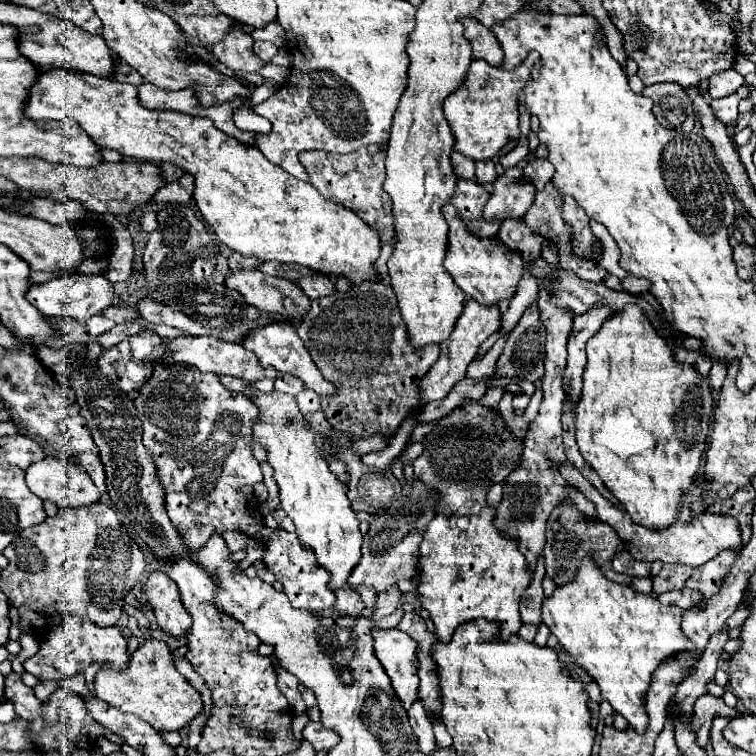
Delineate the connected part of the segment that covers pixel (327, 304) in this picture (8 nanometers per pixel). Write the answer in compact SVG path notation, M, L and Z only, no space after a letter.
M365 280L337 298L317 298L309 316L297 328L323 378L335 386L335 394L321 398L325 418L339 430L355 436L387 432L399 426L419 394L419 380L439 358L439 344L415 348L399 314L393 288L383 280Z

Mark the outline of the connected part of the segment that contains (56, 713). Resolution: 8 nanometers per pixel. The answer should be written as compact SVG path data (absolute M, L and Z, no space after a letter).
M11 672L7 678L7 698L13 700L16 713L19 718L27 718L31 730L35 730L35 744L41 750L53 750L53 748L83 748L89 750L95 746L97 736L103 734L103 726L95 722L87 710L87 704L83 696L75 694L69 688L59 688L51 698L41 704L33 693L33 689L26 686L21 675Z

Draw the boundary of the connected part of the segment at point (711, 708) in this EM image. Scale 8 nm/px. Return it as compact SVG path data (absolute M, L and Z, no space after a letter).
M703 694L693 708L693 730L697 730L697 742L699 746L707 746L709 742L709 728L711 720L717 716L727 716L734 718L740 716L741 712L737 708L729 708L723 698L717 698L713 694Z

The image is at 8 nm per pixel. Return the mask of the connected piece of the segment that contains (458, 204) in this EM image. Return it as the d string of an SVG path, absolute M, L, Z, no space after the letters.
M459 180L453 206L457 208L459 218L465 222L467 230L481 238L493 238L499 230L497 224L483 222L481 212L487 200L489 200L489 192L477 180Z

